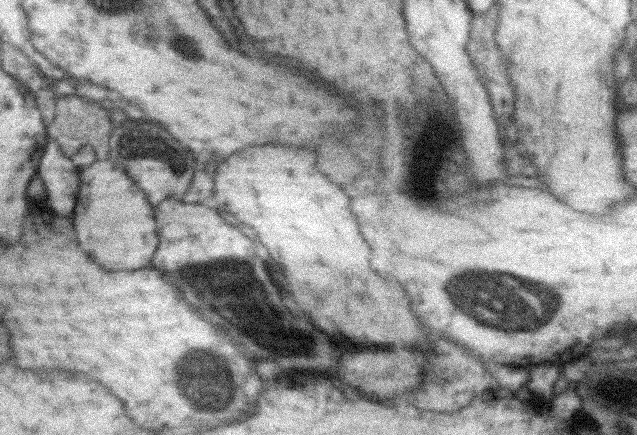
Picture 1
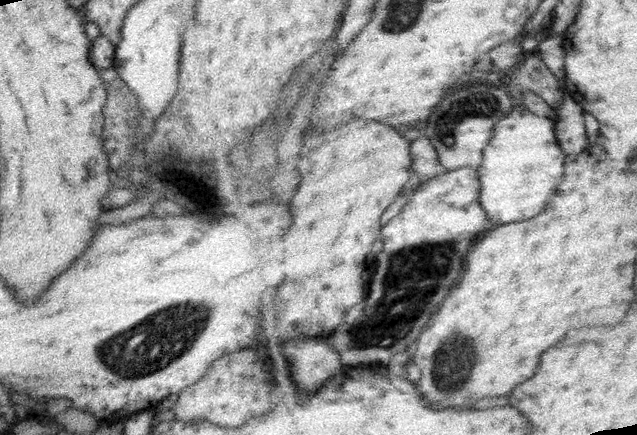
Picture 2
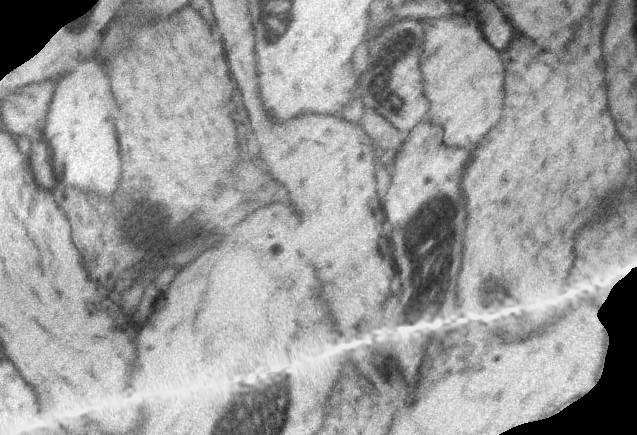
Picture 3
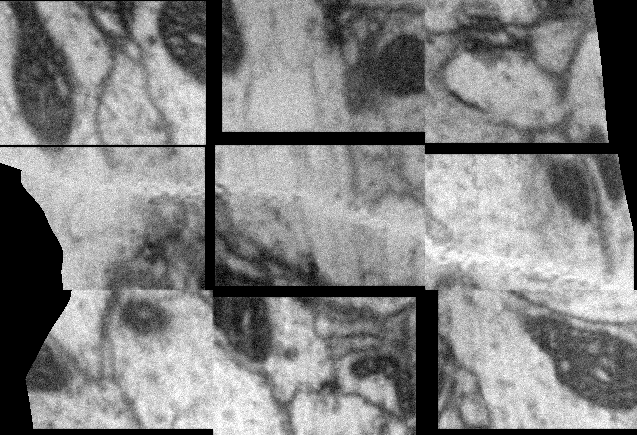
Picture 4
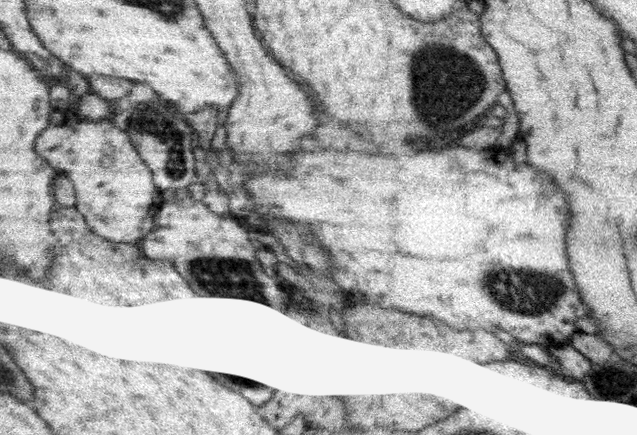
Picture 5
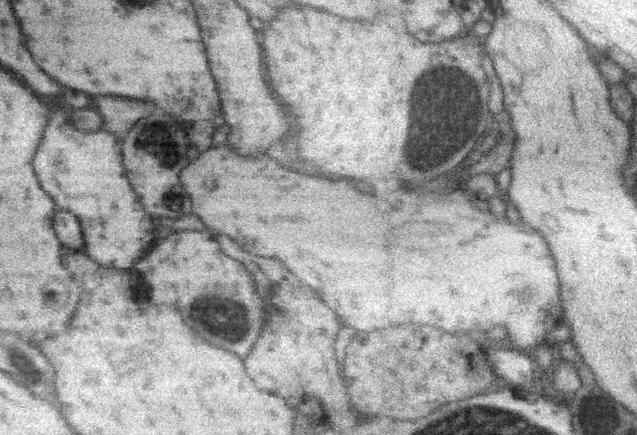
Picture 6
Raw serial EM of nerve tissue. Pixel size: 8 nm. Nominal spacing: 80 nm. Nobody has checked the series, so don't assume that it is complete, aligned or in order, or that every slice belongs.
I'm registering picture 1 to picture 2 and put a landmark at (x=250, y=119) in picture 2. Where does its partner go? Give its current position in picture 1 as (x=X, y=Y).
(x=350, y=95)

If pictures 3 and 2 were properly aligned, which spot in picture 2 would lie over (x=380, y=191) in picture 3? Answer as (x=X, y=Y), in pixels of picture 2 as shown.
(x=393, y=210)

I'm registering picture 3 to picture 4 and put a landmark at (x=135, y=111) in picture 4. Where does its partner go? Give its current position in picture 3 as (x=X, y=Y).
(x=344, y=425)

